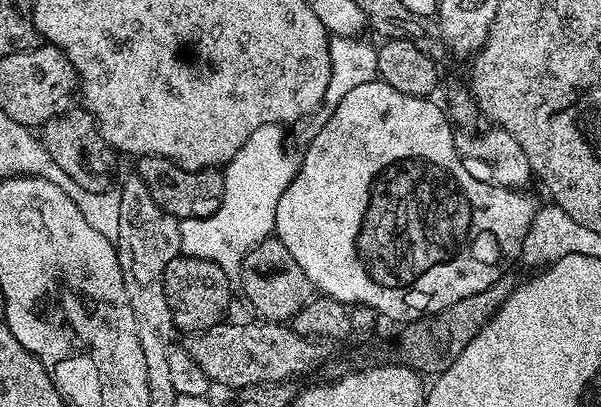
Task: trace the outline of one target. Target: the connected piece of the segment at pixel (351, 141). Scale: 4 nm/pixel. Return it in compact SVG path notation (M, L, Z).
M376 77L373 81L369 81L365 85L357 85L357 89L352 89L349 93L345 93L345 97L341 97L341 101L335 107L330 108L327 120L319 127L319 132L311 139L311 144L307 147L307 152L300 158L297 163L297 170L293 181L289 181L289 189L285 189L285 193L281 193L281 201L277 201L277 217L275 218L274 234L285 245L285 249L289 249L289 253L293 253L293 261L297 261L297 265L301 265L301 269L305 273L305 277L309 277L312 288L320 296L335 299L338 303L348 305L358 305L373 309L384 320L396 319L399 325L412 323L415 319L422 319L425 315L435 315L441 309L445 309L449 305L457 305L457 301L461 301L461 297L473 297L473 293L481 293L481 289L489 289L489 285L493 285L501 278L502 275L508 274L512 270L511 266L517 263L521 256L521 245L525 241L525 233L529 233L529 225L533 225L533 217L537 210L537 203L527 196L528 192L523 189L514 187L498 187L496 183L486 183L485 181L477 181L477 177L473 177L473 173L469 173L469 169L465 169L463 158L459 156L459 151L455 147L456 132L453 130L453 124L449 118L448 112L443 111L434 103L431 97L413 97L409 93L397 93L397 89L393 89L393 85L383 82L382 79Z

